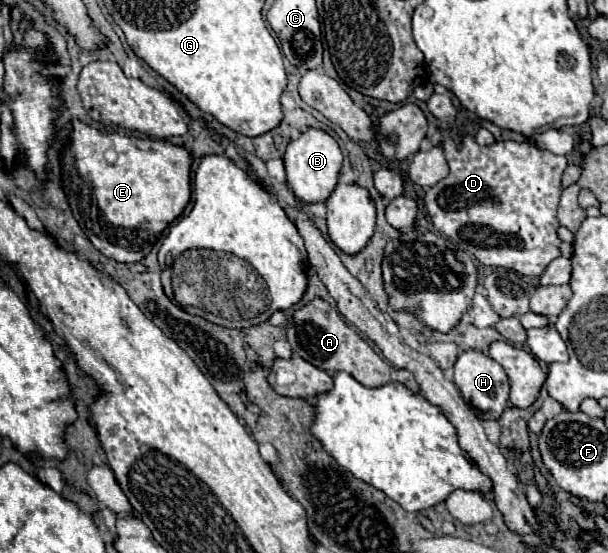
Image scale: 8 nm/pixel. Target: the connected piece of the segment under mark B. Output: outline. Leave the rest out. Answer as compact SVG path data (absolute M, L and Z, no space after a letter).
M309 128L297 140L289 142L283 162L287 170L287 184L297 196L297 200L301 200L303 204L317 204L317 202L325 202L331 196L333 188L337 186L343 154L339 144L327 132Z

